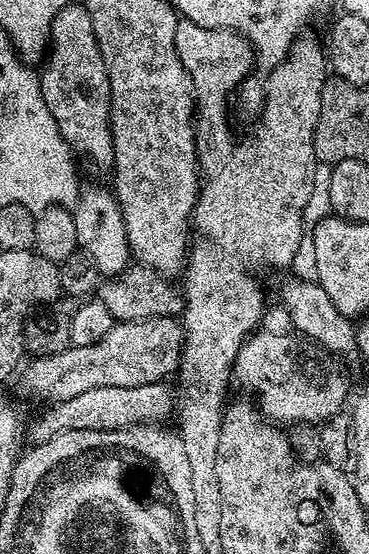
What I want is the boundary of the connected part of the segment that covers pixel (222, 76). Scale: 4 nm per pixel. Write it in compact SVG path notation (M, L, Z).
M180 18L175 30L175 51L191 79L193 103L197 108L193 119L197 162L204 172L210 173L231 156L233 138L227 124L227 102L230 99L232 102L233 92L252 74L255 52L251 44L234 31L205 29L185 18Z

